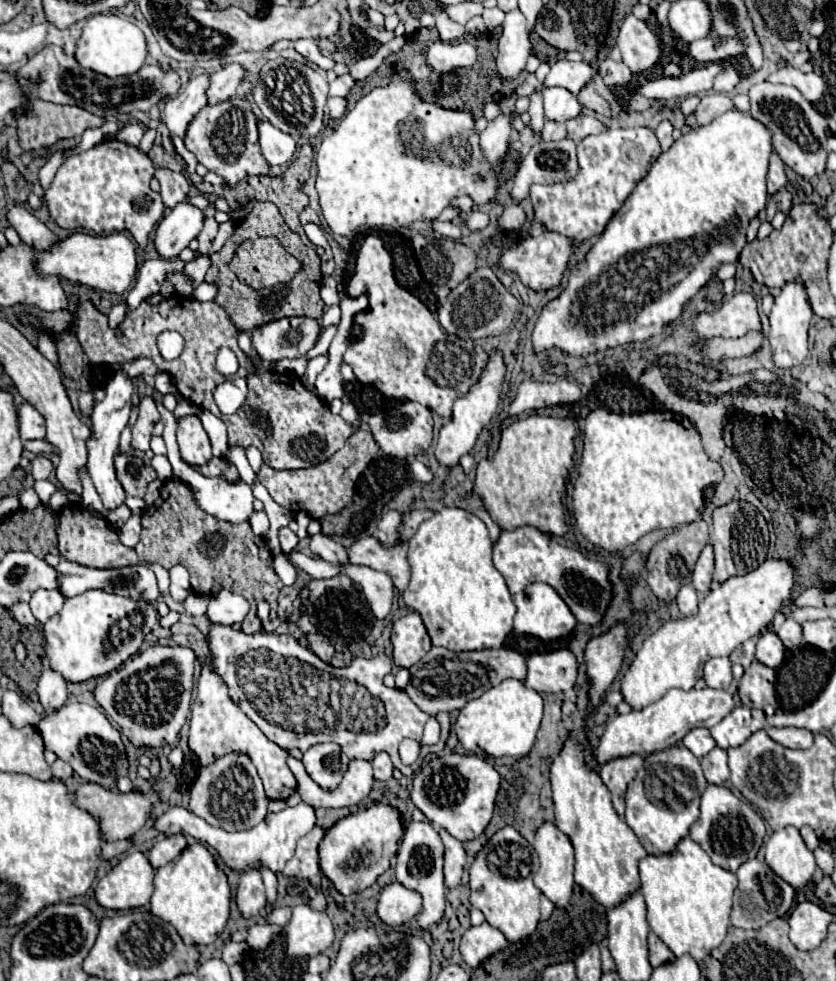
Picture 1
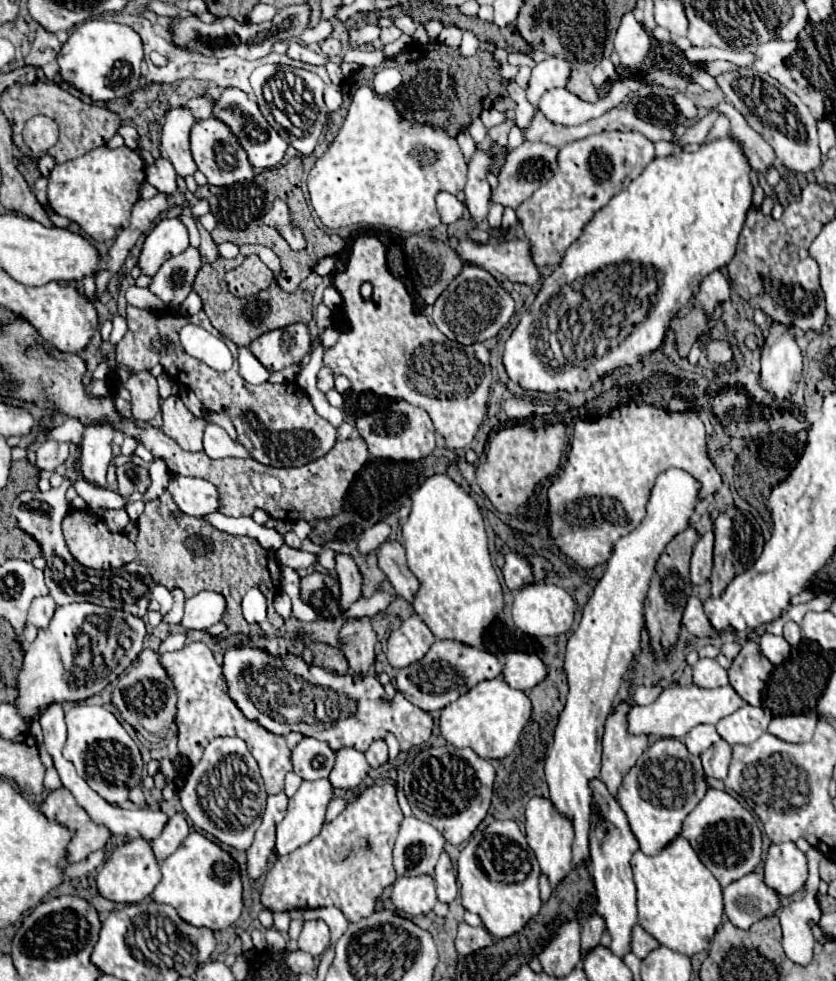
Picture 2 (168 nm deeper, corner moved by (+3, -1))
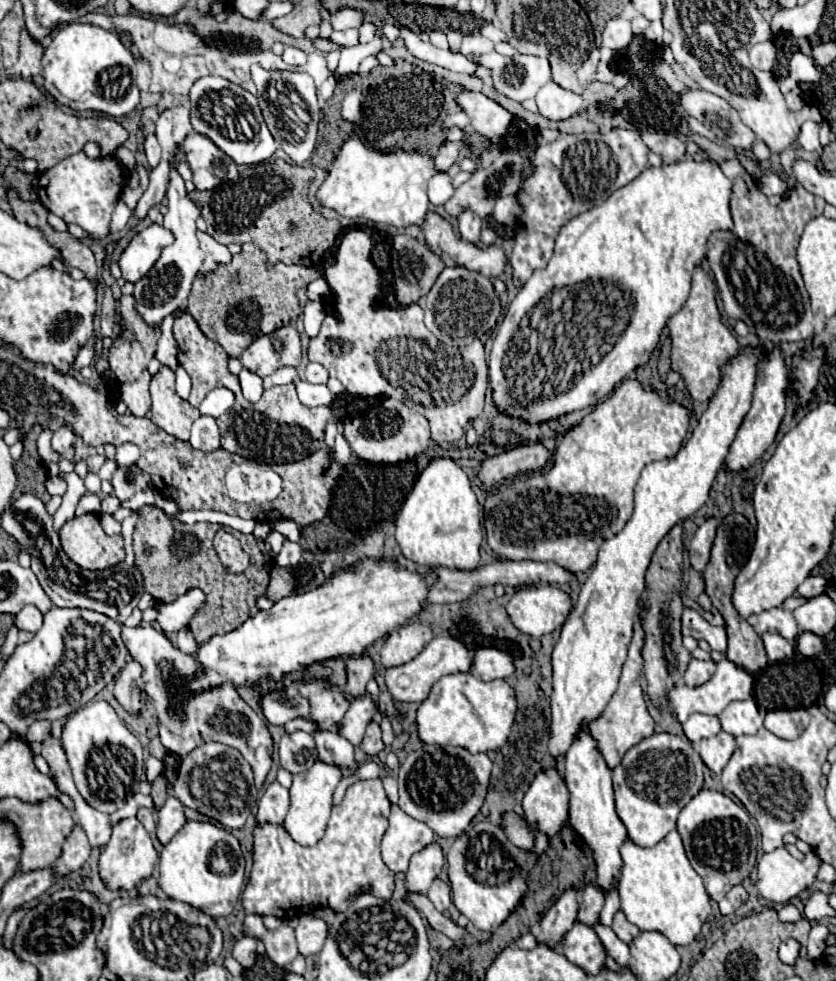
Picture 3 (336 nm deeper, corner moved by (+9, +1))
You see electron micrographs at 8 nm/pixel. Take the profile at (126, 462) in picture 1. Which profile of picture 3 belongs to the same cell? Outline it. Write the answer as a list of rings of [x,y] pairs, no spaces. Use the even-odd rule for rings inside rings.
[[[136,465],[118,467],[112,475],[112,485],[114,485],[114,493],[118,499],[128,499],[134,493],[150,487],[150,475],[140,471]]]

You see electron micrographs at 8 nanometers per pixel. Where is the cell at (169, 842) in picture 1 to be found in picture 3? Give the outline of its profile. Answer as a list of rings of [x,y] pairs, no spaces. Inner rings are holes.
[[[168,797],[168,801],[162,805],[158,811],[158,827],[156,827],[156,837],[160,839],[162,845],[166,845],[186,823],[184,817],[184,805],[180,803],[178,797]]]

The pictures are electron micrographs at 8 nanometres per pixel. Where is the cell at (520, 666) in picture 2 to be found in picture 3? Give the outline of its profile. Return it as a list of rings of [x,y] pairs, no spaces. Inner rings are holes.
[[[480,647],[472,655],[474,663],[470,667],[470,673],[476,679],[492,681],[492,679],[506,679],[514,673],[514,665],[508,653],[492,649],[492,647]]]

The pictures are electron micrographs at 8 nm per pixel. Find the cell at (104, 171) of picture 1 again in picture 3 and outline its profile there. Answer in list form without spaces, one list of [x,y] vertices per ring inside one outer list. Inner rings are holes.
[[[76,153],[42,173],[36,187],[36,195],[40,203],[48,211],[64,219],[64,223],[80,225],[82,229],[92,233],[94,239],[104,239],[110,229],[112,211],[120,199],[122,183],[124,171],[114,157],[88,159],[84,153]]]

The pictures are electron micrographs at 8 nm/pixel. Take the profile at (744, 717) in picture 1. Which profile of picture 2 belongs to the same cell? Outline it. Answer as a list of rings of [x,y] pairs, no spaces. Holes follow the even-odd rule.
[[[744,705],[738,711],[734,711],[732,715],[720,719],[716,725],[716,731],[730,745],[736,745],[736,743],[748,745],[766,731],[764,709]]]

